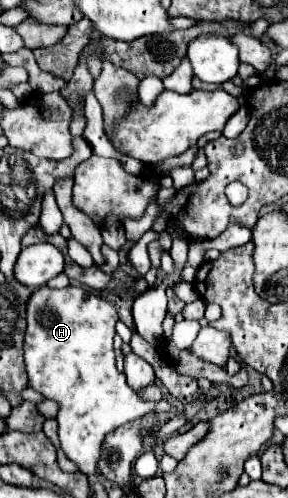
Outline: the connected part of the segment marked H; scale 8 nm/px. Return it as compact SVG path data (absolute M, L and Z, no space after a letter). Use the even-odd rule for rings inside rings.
M75 285L65 289L41 287L27 301L25 365L29 387L59 405L61 449L87 477L95 475L99 445L111 429L153 409L157 413L175 410L166 399L161 403L143 403L127 385L125 375L117 371L113 349L117 321L117 311L109 301Z

